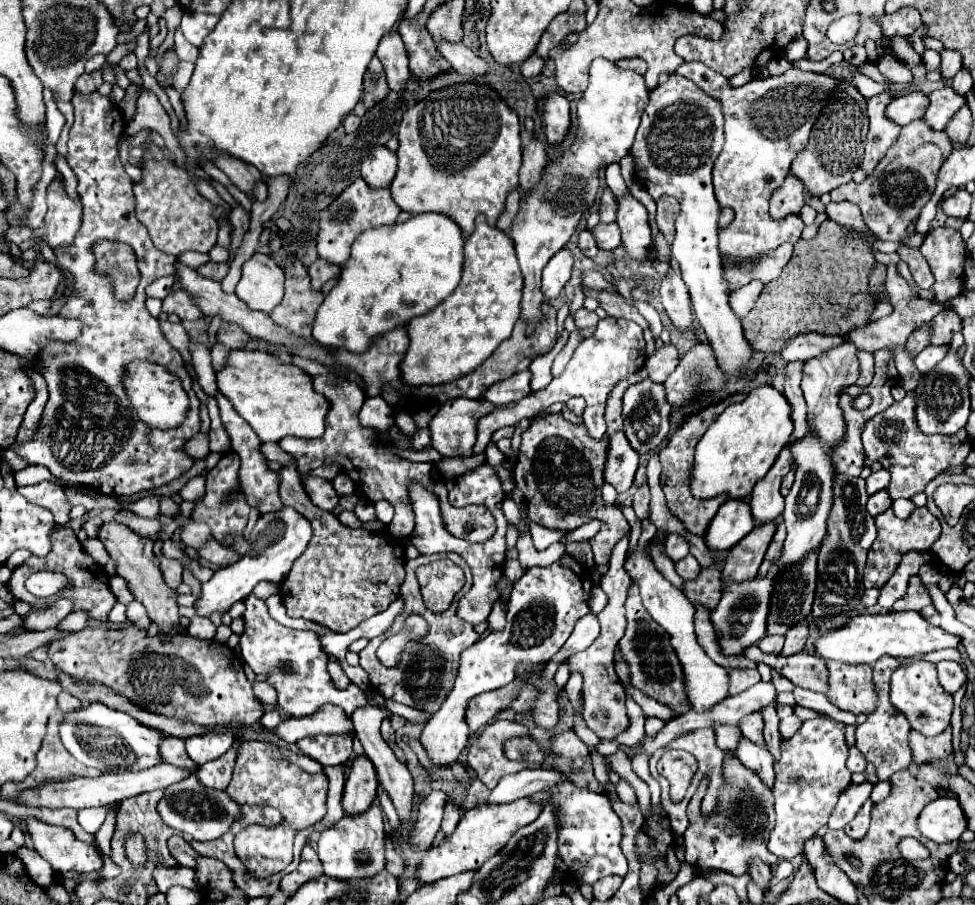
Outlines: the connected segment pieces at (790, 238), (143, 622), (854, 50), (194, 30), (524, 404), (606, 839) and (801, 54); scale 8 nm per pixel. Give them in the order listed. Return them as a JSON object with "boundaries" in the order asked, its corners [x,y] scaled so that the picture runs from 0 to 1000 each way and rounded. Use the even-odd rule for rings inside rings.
{"boundaries":[[[[702,69],[693,82],[708,86],[724,104],[738,108],[741,113],[745,130],[745,157],[743,166],[732,179],[730,197],[738,228],[753,232],[753,243],[743,254],[736,252],[736,274],[741,285],[755,292],[777,290],[786,278],[804,267],[816,270],[821,265],[825,245],[821,239],[808,239],[804,243],[790,241],[788,219],[802,203],[802,194],[808,194],[816,170],[825,166],[831,144],[835,141],[851,102],[857,97],[862,86],[870,93],[876,93],[876,82],[872,77],[823,80],[812,75],[802,84],[775,86],[759,97],[749,97],[741,82],[726,77],[726,73],[718,69]]],[[[139,663],[129,670],[129,683],[143,695],[152,695],[155,686],[151,680],[150,672]]],[[[874,51],[870,55],[866,55],[866,69],[870,69],[876,75],[882,75],[888,69],[888,55],[886,51]]],[[[189,13],[185,31],[187,31],[191,44],[203,53],[205,46],[213,40],[213,35],[219,33],[219,29],[224,27],[224,22],[226,22],[226,18],[219,18],[219,15]]],[[[628,349],[615,354],[609,371],[601,373],[591,385],[591,389],[589,389],[587,398],[583,400],[576,415],[566,418],[566,422],[558,431],[544,433],[542,438],[533,440],[527,446],[527,451],[507,451],[503,457],[498,457],[498,460],[494,460],[490,464],[490,488],[486,493],[486,502],[496,499],[496,495],[501,493],[501,488],[505,484],[505,480],[511,473],[531,469],[535,462],[548,462],[550,457],[554,457],[564,446],[581,444],[587,438],[597,438],[601,442],[599,471],[601,471],[605,484],[617,486],[619,480],[622,480],[622,464],[619,464],[622,442],[624,442],[628,429],[636,420],[640,420],[644,413],[654,411],[661,404],[661,396],[663,396],[661,382],[663,382],[663,378],[661,378],[659,373],[659,364],[654,358],[646,356],[646,354],[640,354],[640,351],[628,351]]],[[[581,860],[572,862],[568,869],[562,869],[558,873],[570,875],[564,882],[564,886],[568,886],[568,895],[572,899],[572,955],[570,955],[570,964],[576,964],[581,970],[589,970],[591,975],[599,975],[599,977],[609,977],[613,970],[619,970],[626,966],[640,968],[644,961],[644,955],[640,952],[640,944],[636,939],[636,904],[628,895],[626,884],[617,877],[603,873],[603,871],[595,871]],[[589,952],[597,955],[597,964],[593,970],[589,966]]],[[[816,42],[812,49],[808,49],[806,53],[804,53],[804,64],[806,66],[810,66],[810,69],[823,66],[827,63],[829,54],[829,48],[826,42]]]]}

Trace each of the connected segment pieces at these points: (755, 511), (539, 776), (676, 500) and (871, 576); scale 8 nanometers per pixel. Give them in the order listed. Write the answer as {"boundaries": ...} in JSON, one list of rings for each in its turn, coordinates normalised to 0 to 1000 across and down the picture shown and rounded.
{"boundaries":[[[[814,486],[802,497],[802,502],[798,502],[794,515],[788,519],[788,524],[775,533],[771,550],[769,550],[769,561],[771,561],[771,570],[773,575],[779,577],[790,577],[794,572],[798,572],[804,564],[804,548],[800,546],[800,533],[802,526],[806,526],[814,513],[814,506],[810,502],[810,493],[814,491]]],[[[533,851],[529,855],[517,857],[492,888],[517,888],[552,877],[558,869],[562,869],[562,864],[570,864],[572,857],[574,855],[566,855],[566,851]]],[[[755,435],[755,438],[751,438],[751,440],[747,440],[747,442],[738,444],[738,446],[734,446],[734,449],[724,451],[724,453],[718,455],[718,457],[708,460],[708,462],[689,480],[685,493],[675,499],[677,510],[679,510],[677,535],[679,535],[679,541],[681,541],[681,548],[683,548],[685,564],[687,564],[689,570],[693,570],[693,572],[702,579],[704,586],[708,586],[708,588],[714,590],[714,592],[720,592],[720,590],[724,588],[724,581],[728,579],[728,575],[732,572],[732,568],[736,566],[736,561],[741,559],[741,555],[743,555],[745,550],[730,550],[730,552],[726,552],[726,555],[714,555],[714,550],[710,550],[710,544],[706,541],[706,519],[710,517],[712,493],[716,491],[716,486],[720,484],[720,480],[726,475],[726,471],[736,462],[736,457],[738,457],[747,446],[757,444],[757,442],[761,442],[761,440],[763,440],[761,435]]],[[[911,561],[903,570],[898,570],[896,577],[898,577],[901,592],[898,592],[898,599],[894,601],[894,608],[890,608],[890,621],[888,621],[886,639],[884,639],[886,650],[907,648],[911,643],[911,639],[917,634],[919,625],[923,623],[923,617],[927,610],[931,610],[931,608],[950,610],[952,603],[956,603],[956,599],[960,599],[960,594],[964,592],[964,577],[960,570],[954,568],[952,561],[939,561],[931,575],[919,572],[915,561]]]]}

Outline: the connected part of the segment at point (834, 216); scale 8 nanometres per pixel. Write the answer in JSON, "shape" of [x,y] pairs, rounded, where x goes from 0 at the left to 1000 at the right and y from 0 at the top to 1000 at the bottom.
{"shape":[[[851,223],[847,228],[847,239],[864,250],[870,250],[878,256],[884,256],[888,263],[892,261],[892,254],[890,250],[886,248],[884,243],[884,236],[882,236],[882,230],[874,223]]]}

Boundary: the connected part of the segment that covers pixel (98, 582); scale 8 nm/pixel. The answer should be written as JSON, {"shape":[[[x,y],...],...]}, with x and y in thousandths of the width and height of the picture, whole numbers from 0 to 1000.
{"shape":[[[59,583],[59,586],[55,586],[55,588],[51,590],[51,599],[53,599],[53,608],[51,608],[49,614],[45,614],[45,617],[31,614],[23,625],[18,625],[18,628],[12,632],[12,639],[10,639],[10,643],[8,643],[10,654],[12,654],[18,663],[27,663],[27,665],[31,665],[31,667],[35,670],[35,667],[39,665],[39,661],[33,659],[33,656],[27,652],[27,648],[25,648],[27,639],[29,639],[31,634],[39,632],[39,630],[62,632],[62,634],[66,634],[66,636],[72,639],[74,650],[66,650],[59,659],[74,663],[74,667],[76,667],[74,674],[76,674],[76,676],[78,676],[78,674],[86,674],[86,676],[90,678],[90,683],[109,687],[109,685],[111,685],[111,678],[113,678],[113,674],[115,674],[115,670],[119,667],[119,659],[115,656],[115,652],[111,652],[111,634],[105,630],[103,623],[98,623],[98,621],[84,608],[84,603],[82,603],[82,599],[80,599],[80,594],[78,594],[78,590],[76,590],[74,583]]]}

